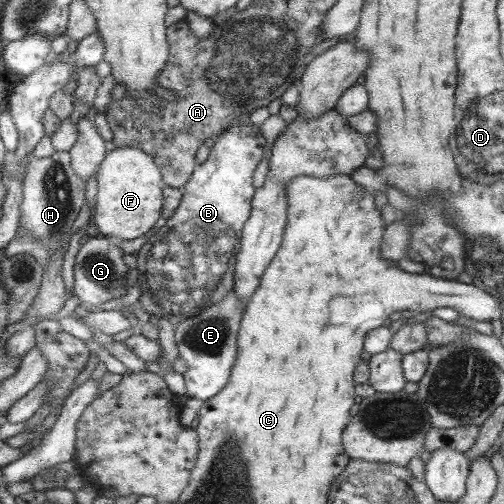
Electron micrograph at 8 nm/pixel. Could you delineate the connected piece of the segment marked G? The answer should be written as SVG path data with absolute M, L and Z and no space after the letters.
M104 236L90 237L85 244L81 245L75 256L73 266L73 288L72 292L81 302L89 308L103 304L105 300L117 298L125 294L121 282L127 272L121 254L123 250L115 244L109 244Z

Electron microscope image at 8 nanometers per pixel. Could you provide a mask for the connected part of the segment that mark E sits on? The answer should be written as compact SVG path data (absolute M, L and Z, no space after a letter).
M229 290L221 300L209 304L209 308L201 308L193 317L174 323L174 340L179 357L186 362L187 370L182 374L185 395L190 399L207 400L219 394L221 388L231 378L232 367L235 366L237 352L237 330L243 318L245 304L237 300L237 294Z

